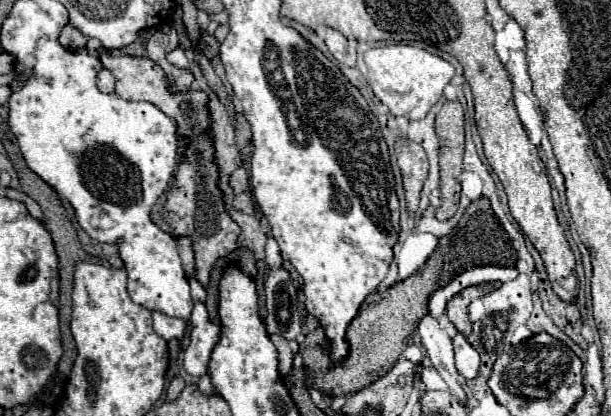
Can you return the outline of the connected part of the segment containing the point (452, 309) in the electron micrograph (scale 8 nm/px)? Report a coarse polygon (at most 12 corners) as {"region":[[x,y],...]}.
{"region":[[473,285],[447,303],[447,317],[461,335],[471,333],[467,307],[493,285]]}

